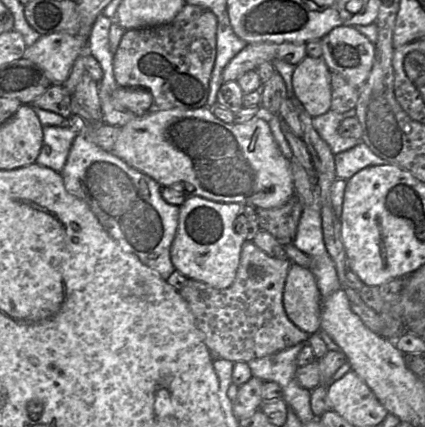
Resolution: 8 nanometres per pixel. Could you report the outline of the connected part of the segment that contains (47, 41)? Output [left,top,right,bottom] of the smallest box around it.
[23,32,83,85]

